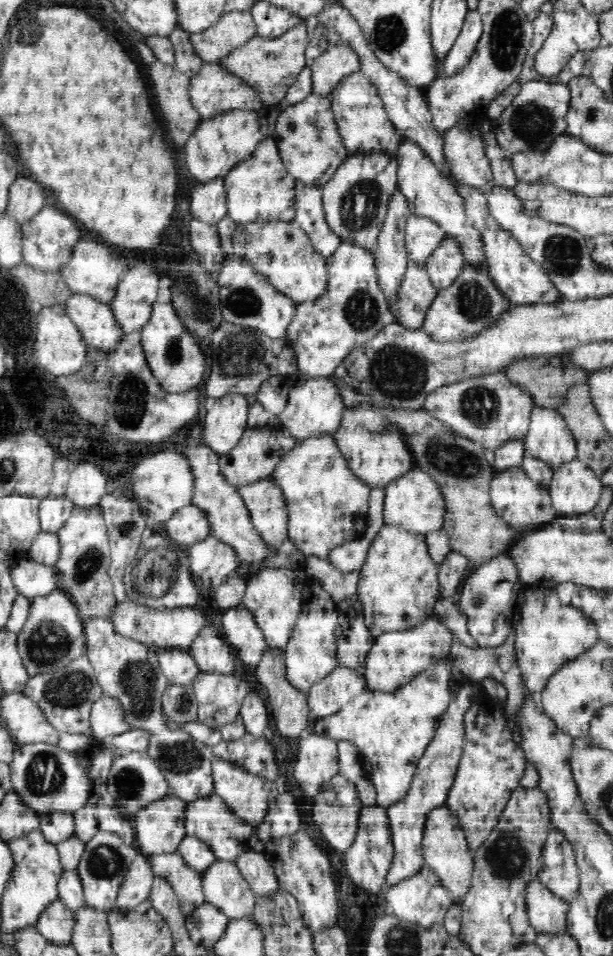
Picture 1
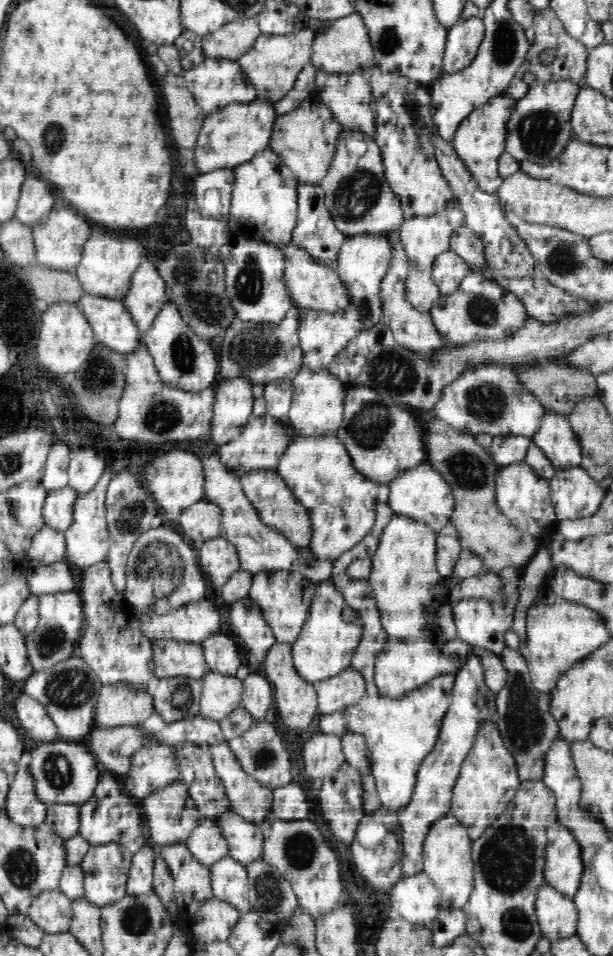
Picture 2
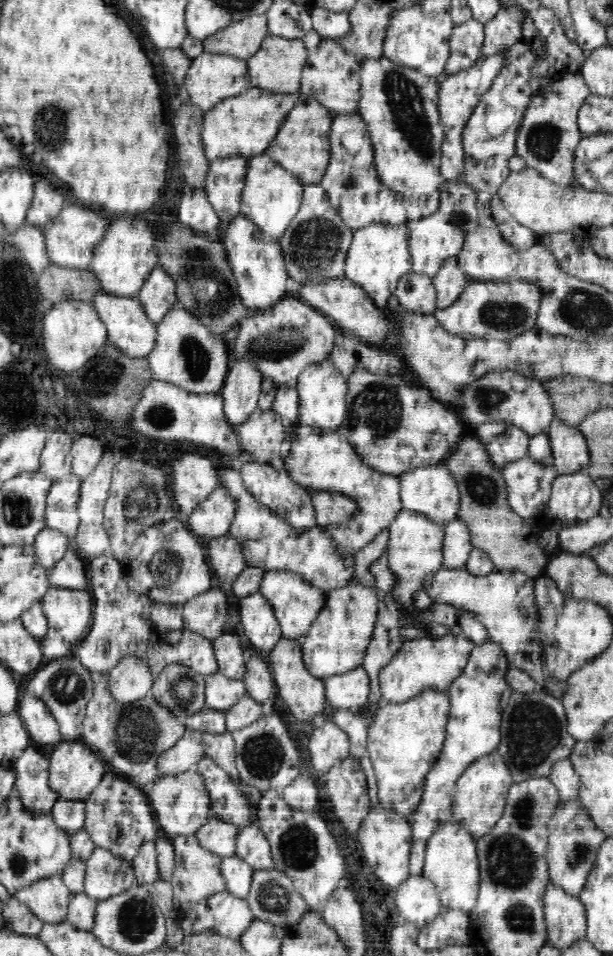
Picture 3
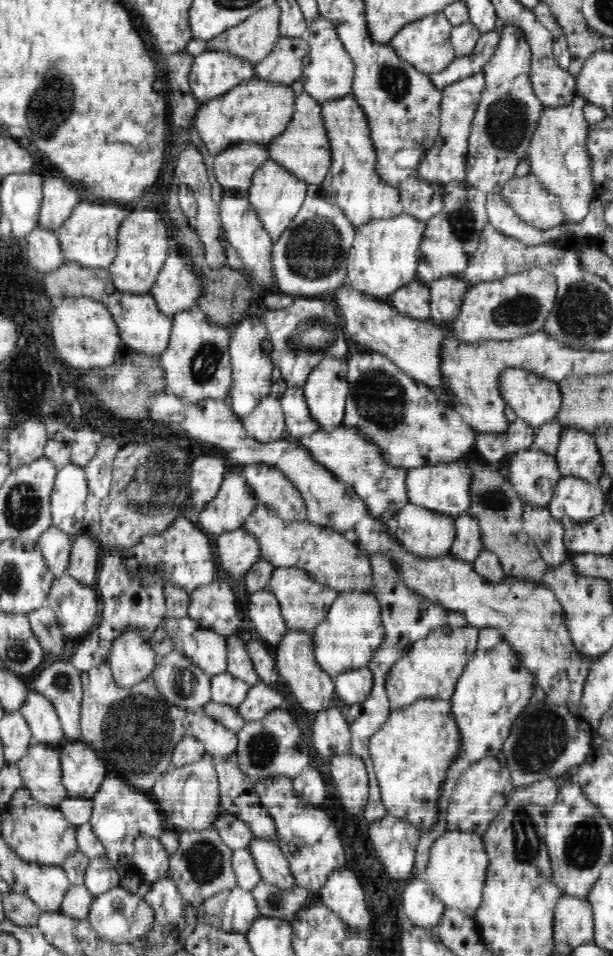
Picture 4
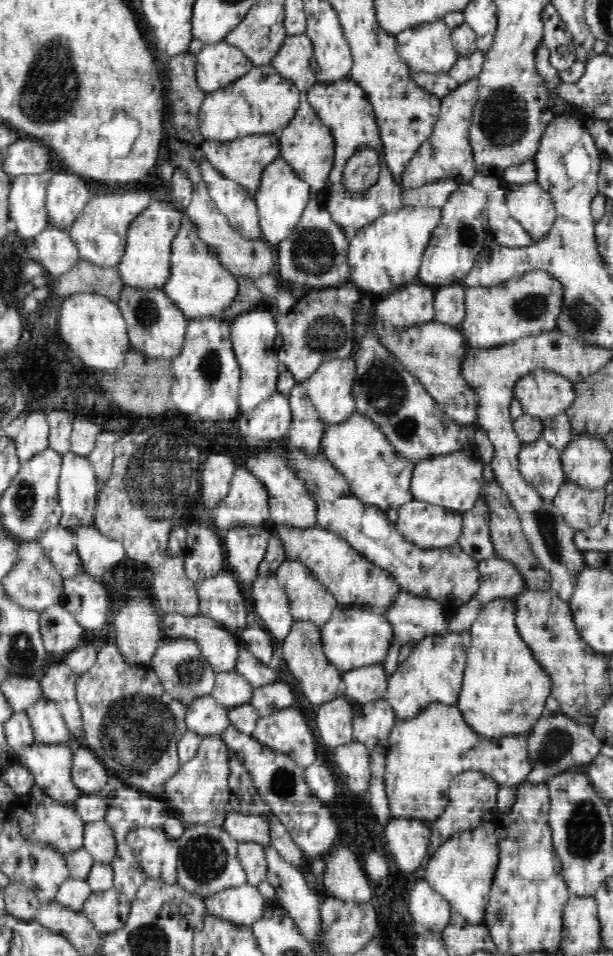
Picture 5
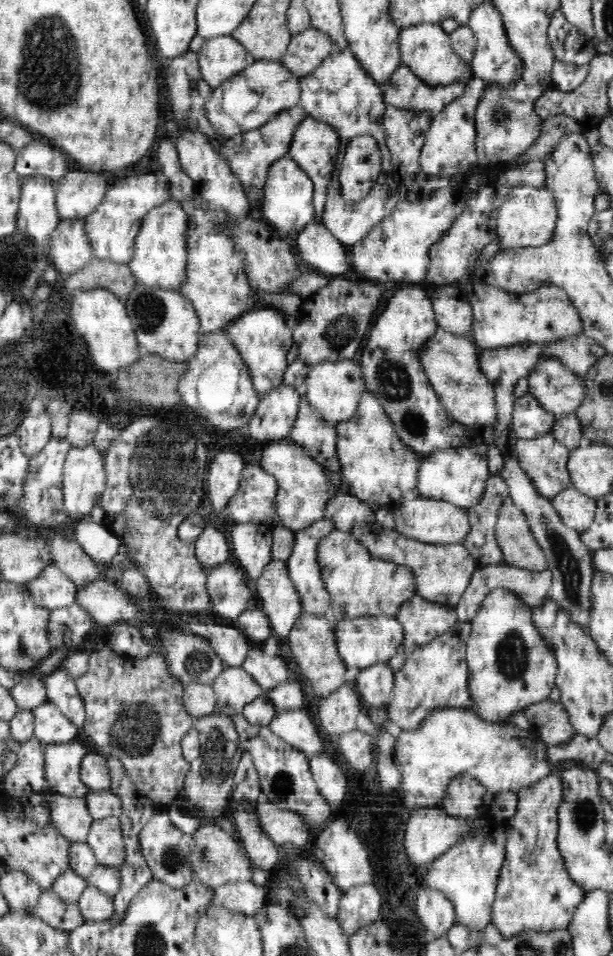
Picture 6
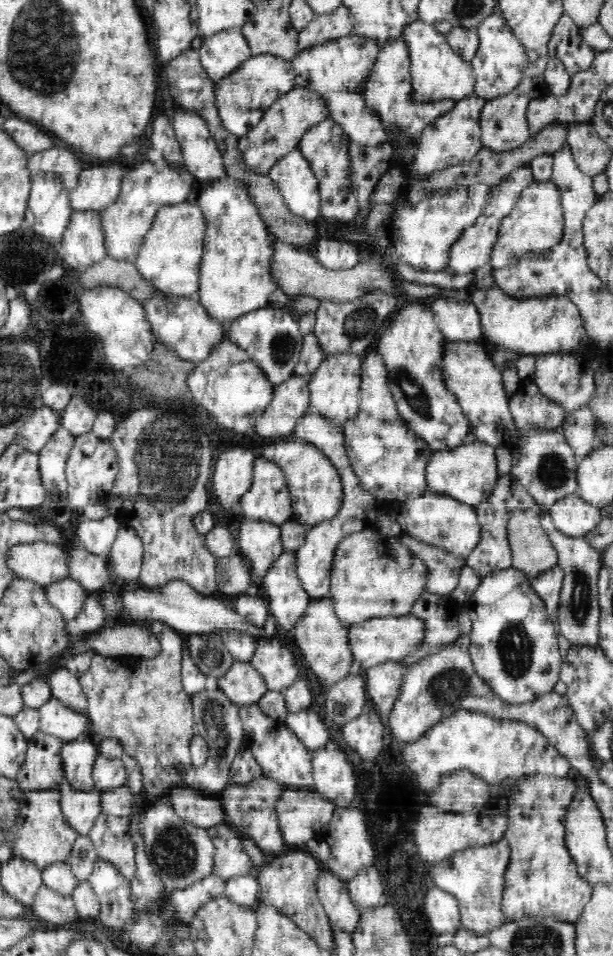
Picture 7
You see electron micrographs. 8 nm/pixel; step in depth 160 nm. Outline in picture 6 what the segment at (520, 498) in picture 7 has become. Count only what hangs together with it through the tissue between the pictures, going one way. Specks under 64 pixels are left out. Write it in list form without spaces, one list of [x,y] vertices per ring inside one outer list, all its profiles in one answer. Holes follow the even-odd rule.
[[[490,475],[486,481],[486,488],[479,503],[467,509],[471,531],[465,538],[464,545],[475,559],[478,568],[505,564],[500,545],[497,544],[495,526],[500,507],[506,499],[511,498],[508,483],[499,475]]]

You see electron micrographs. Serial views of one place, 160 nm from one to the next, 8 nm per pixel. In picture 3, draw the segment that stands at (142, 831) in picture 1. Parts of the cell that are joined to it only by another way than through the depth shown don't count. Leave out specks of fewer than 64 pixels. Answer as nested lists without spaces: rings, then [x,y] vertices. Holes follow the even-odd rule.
[[[196,768],[180,774],[162,775],[158,782],[150,786],[150,792],[145,793],[150,798],[150,805],[154,808],[154,812],[158,812],[159,828],[166,830],[166,834],[172,838],[195,835],[197,830],[213,817],[205,778]]]

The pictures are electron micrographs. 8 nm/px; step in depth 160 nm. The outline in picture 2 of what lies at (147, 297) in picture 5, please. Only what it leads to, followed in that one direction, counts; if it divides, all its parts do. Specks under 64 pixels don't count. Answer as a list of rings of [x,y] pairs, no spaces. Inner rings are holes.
[[[89,295],[78,300],[97,344],[128,355],[139,349],[143,342],[143,333],[133,322],[123,301]]]

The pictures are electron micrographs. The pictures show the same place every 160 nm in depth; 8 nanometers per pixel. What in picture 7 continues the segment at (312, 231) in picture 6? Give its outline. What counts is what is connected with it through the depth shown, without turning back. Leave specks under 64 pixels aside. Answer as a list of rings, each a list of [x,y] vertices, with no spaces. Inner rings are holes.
[[[318,240],[316,260],[330,270],[348,270],[362,261],[359,246],[346,240]]]

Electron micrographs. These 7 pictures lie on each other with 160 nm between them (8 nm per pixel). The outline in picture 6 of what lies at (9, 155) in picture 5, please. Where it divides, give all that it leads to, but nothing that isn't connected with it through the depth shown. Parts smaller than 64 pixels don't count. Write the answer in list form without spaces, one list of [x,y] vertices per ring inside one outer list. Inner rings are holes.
[[[36,137],[32,144],[28,144],[22,150],[17,151],[14,169],[22,179],[48,177],[54,183],[58,183],[69,172],[67,159],[67,156],[58,148],[52,147],[49,143]]]

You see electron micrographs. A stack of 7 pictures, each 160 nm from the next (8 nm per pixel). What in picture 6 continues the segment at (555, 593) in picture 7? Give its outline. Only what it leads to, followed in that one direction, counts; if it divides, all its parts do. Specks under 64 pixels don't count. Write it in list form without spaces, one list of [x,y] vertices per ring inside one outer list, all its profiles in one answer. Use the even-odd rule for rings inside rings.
[[[508,564],[476,568],[475,573],[472,574],[470,584],[466,586],[467,590],[461,595],[461,598],[453,608],[459,622],[469,623],[480,609],[486,594],[489,594],[493,588],[508,588],[508,590],[516,593],[528,607],[540,608],[540,606],[544,606],[544,603],[550,599],[549,590],[552,579],[553,576],[549,569],[536,573]]]

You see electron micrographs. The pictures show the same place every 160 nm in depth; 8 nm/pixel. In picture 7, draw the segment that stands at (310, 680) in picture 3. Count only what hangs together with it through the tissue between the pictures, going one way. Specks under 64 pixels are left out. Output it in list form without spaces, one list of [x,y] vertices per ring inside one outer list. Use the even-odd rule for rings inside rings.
[[[324,596],[310,602],[306,613],[299,619],[291,632],[296,638],[297,648],[304,655],[304,660],[310,666],[310,670],[326,686],[336,684],[355,670],[354,655],[349,649],[349,630],[350,626],[344,625],[334,611],[332,599]]]

